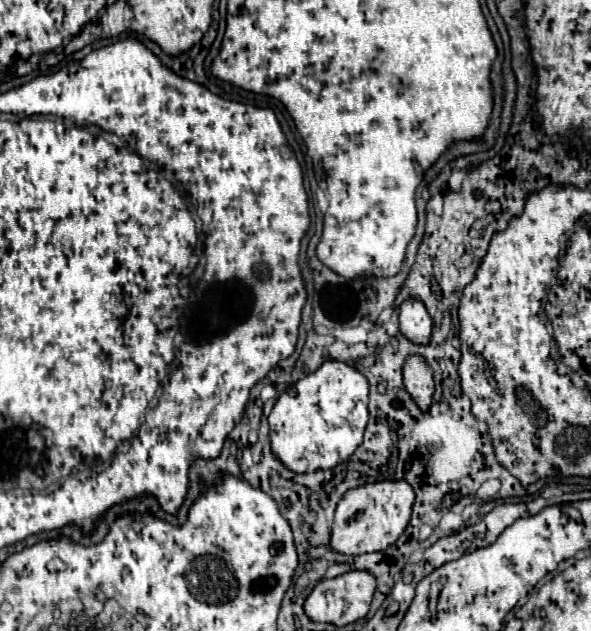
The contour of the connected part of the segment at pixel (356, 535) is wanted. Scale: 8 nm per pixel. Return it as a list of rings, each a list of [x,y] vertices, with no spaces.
[[[376,482],[348,490],[336,506],[334,528],[330,536],[330,550],[340,554],[366,554],[384,550],[398,540],[410,520],[414,504],[414,490],[408,482]]]

